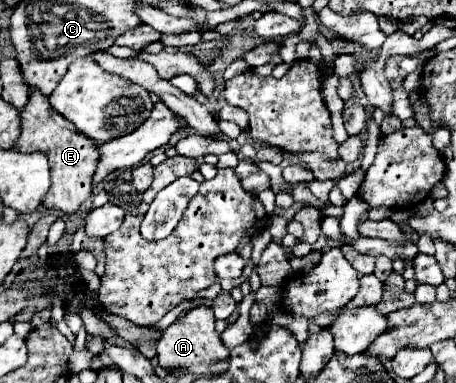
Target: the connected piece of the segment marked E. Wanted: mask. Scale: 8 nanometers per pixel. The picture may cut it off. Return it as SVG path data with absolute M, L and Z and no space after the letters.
M34 90L30 94L30 100L26 108L20 112L22 118L22 132L16 142L16 150L20 152L44 152L50 160L50 172L52 172L52 184L44 198L46 208L56 208L64 214L72 214L80 208L80 204L92 194L92 174L98 164L98 146L88 136L82 136L70 120L66 120L62 114L56 114L54 108L50 108L48 96L42 96L42 92Z

